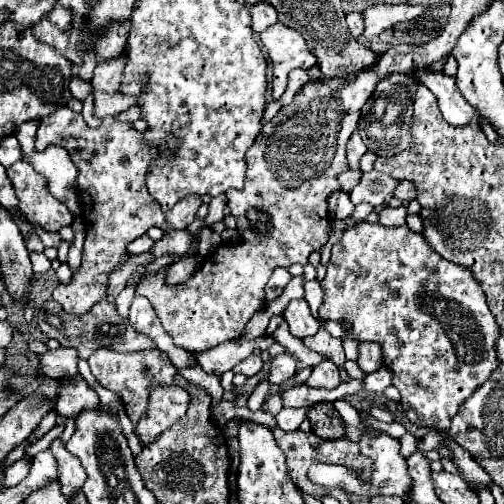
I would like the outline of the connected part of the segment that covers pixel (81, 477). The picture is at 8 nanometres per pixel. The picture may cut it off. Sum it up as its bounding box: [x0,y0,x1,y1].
[49,438,87,502]

